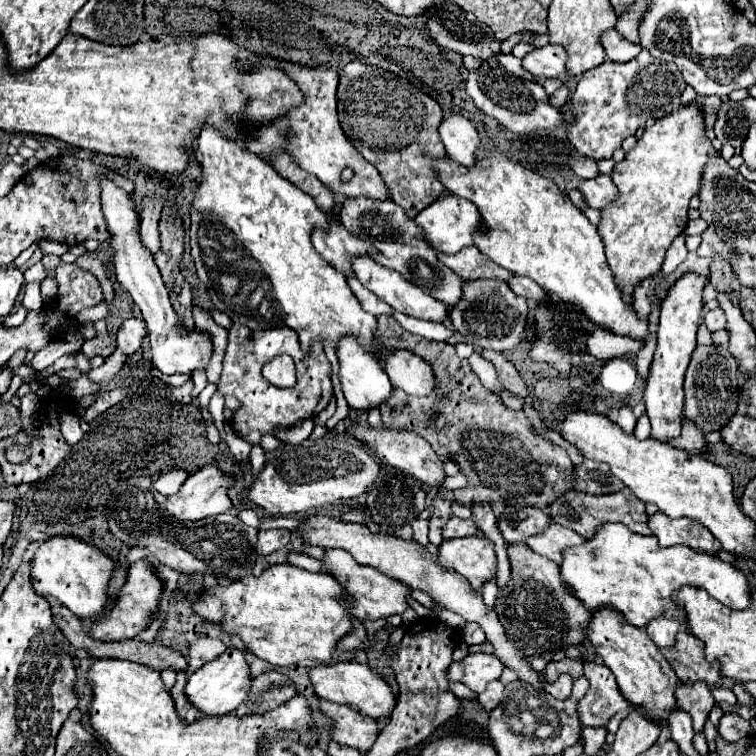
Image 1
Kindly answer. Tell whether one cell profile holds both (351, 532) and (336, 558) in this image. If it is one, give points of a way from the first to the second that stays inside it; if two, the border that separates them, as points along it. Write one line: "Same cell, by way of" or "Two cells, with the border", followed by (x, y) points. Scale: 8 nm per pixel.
Two cells, with the border (328, 549), (344, 549), (361, 565), (370, 565), (372, 568), (379, 569), (379, 571), (390, 575)

